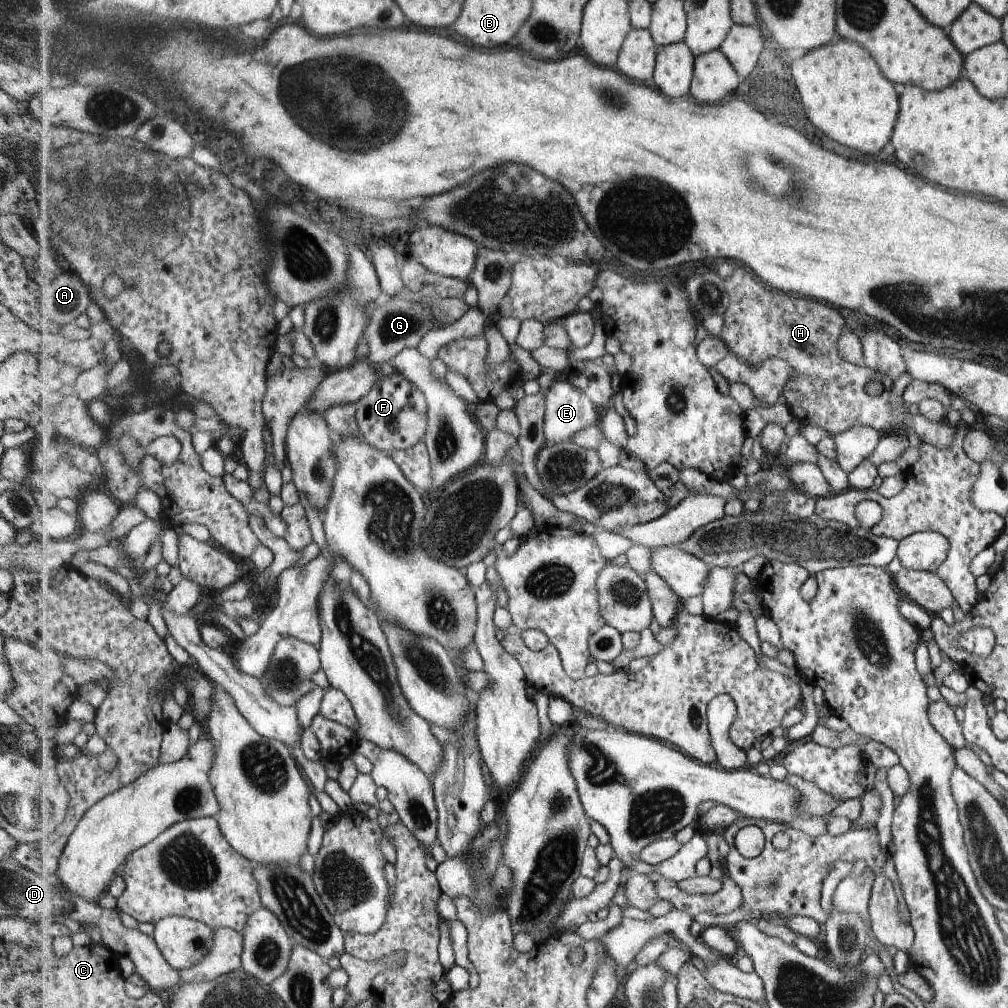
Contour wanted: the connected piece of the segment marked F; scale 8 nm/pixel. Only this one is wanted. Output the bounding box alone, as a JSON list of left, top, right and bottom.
[356,374,428,452]

